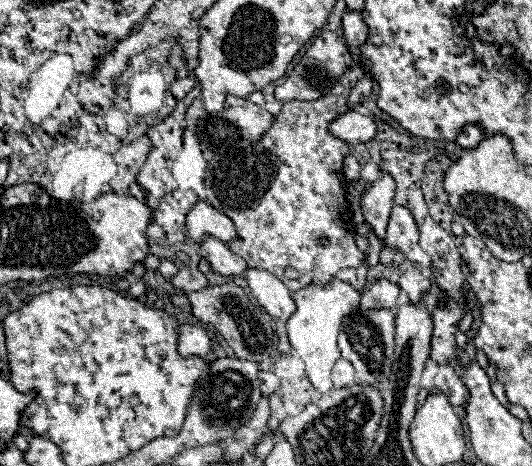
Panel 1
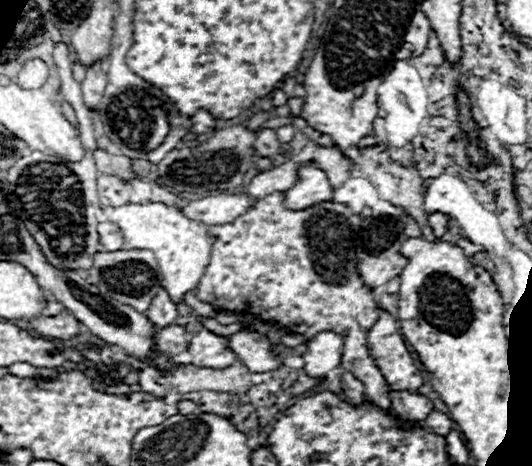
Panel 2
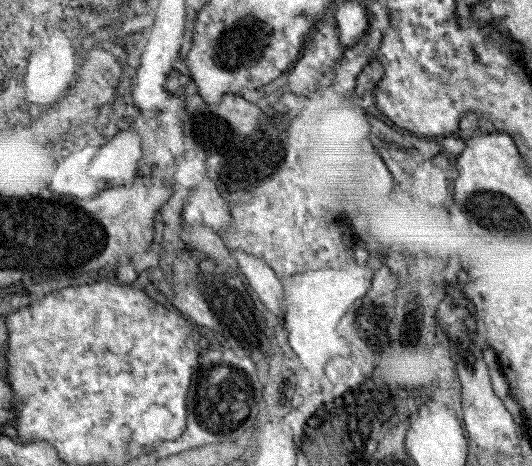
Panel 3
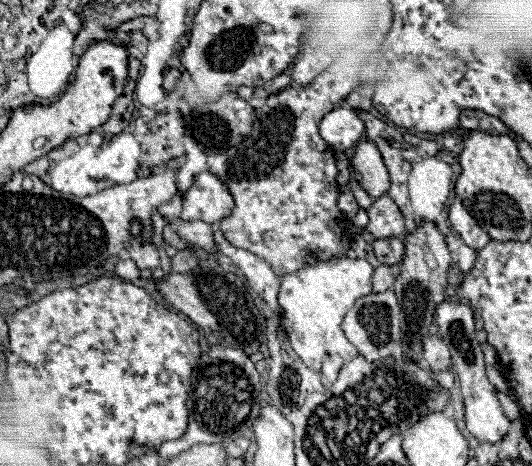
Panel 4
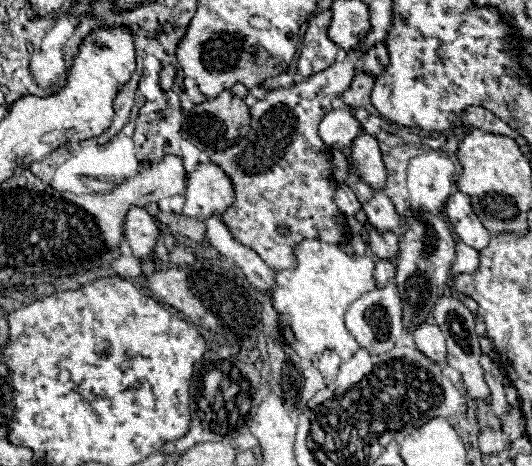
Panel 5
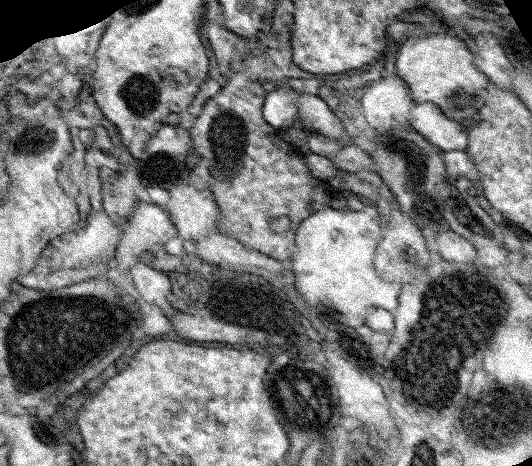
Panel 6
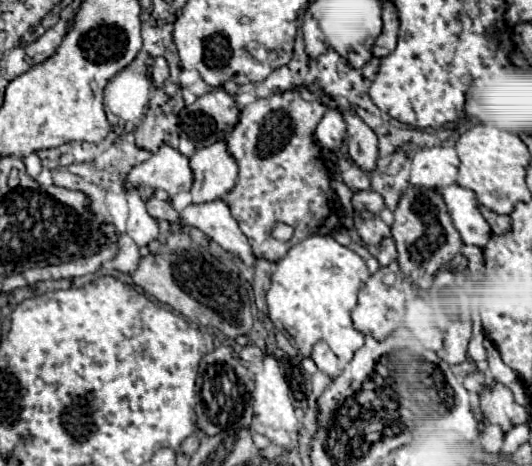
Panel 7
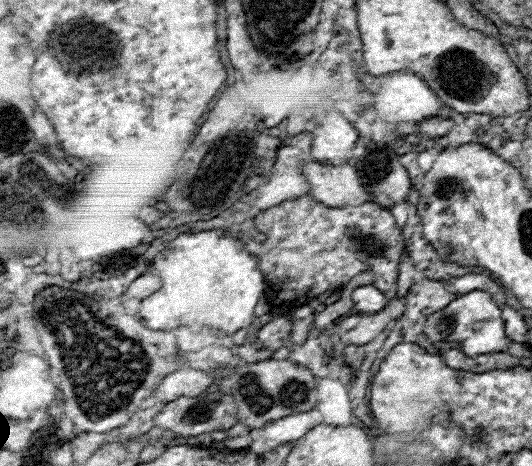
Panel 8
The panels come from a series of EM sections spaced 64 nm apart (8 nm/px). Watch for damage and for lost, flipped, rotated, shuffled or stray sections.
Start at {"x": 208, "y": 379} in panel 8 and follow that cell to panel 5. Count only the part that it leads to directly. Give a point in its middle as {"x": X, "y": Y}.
{"x": 432, "y": 344}

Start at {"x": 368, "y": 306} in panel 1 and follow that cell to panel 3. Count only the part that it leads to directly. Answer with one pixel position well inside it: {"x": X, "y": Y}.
{"x": 385, "y": 282}

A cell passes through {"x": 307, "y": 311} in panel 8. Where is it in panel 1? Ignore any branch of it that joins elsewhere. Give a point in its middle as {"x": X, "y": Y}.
{"x": 403, "y": 233}

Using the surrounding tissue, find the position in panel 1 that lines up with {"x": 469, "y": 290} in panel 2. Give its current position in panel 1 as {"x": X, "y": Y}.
{"x": 223, "y": 27}

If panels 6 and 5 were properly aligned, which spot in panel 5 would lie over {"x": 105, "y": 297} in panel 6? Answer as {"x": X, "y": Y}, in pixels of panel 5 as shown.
{"x": 94, "y": 216}

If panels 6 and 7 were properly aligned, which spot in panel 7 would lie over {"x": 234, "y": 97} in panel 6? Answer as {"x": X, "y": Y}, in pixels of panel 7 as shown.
{"x": 300, "y": 98}

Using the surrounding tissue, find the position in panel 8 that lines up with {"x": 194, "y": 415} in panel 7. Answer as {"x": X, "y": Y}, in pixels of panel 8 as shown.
{"x": 86, "y": 157}

